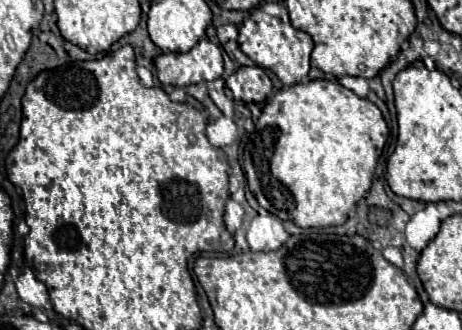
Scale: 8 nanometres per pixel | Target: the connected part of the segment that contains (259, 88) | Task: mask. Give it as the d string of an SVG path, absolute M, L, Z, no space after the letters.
M243 66L227 78L227 86L235 100L241 102L265 102L273 84L271 78L259 66Z

